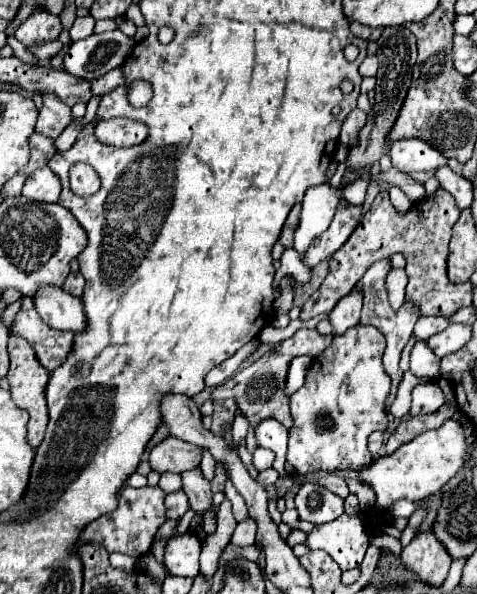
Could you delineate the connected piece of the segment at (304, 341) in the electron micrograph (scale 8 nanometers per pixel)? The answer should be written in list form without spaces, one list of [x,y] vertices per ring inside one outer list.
[[[299,329],[291,339],[281,341],[277,347],[267,351],[259,361],[255,361],[253,365],[249,365],[247,369],[239,371],[239,373],[235,373],[229,381],[225,381],[223,385],[213,389],[213,399],[233,399],[237,403],[241,415],[245,415],[249,419],[249,435],[247,435],[247,449],[249,451],[255,451],[259,447],[253,433],[255,433],[255,427],[263,419],[273,417],[279,423],[283,423],[287,429],[291,427],[289,397],[283,391],[291,359],[299,357],[299,355],[315,357],[315,355],[319,355],[319,351],[325,351],[331,345],[331,339],[333,339],[333,335],[319,335],[315,329]]]

